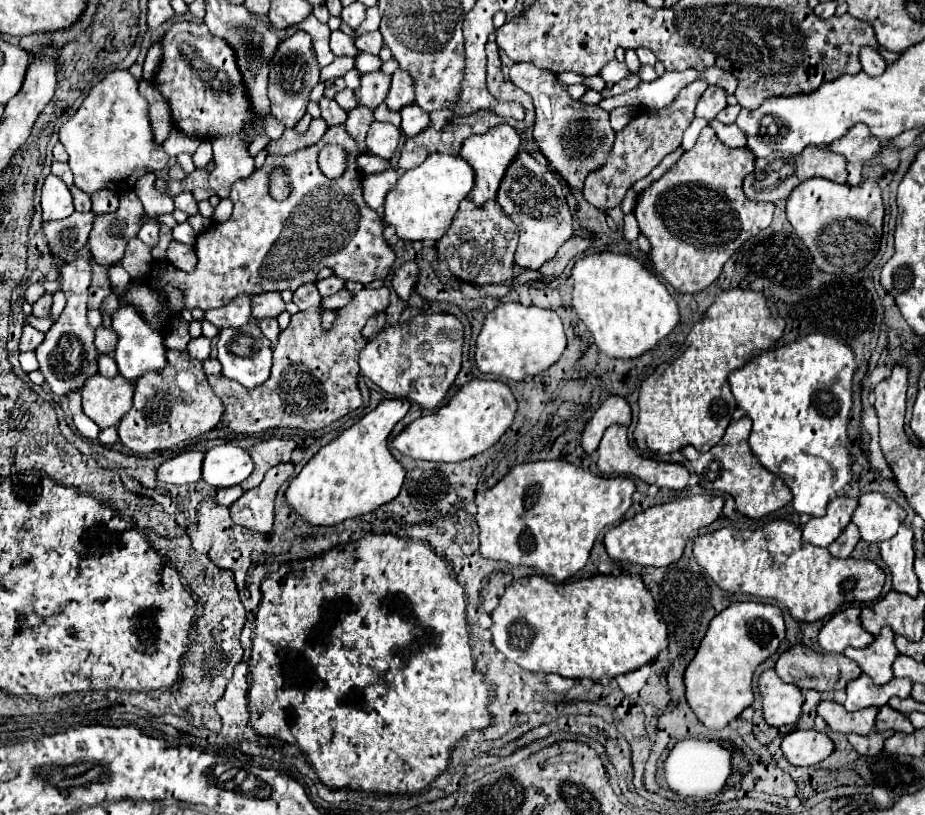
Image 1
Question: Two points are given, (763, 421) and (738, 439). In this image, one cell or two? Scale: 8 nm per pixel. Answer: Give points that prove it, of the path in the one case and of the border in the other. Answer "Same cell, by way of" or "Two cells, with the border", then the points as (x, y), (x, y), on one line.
Two cells, with the border (746, 416), (751, 417), (753, 421), (749, 436), (752, 453), (768, 471), (775, 473), (784, 480), (784, 483), (791, 490), (793, 498)

